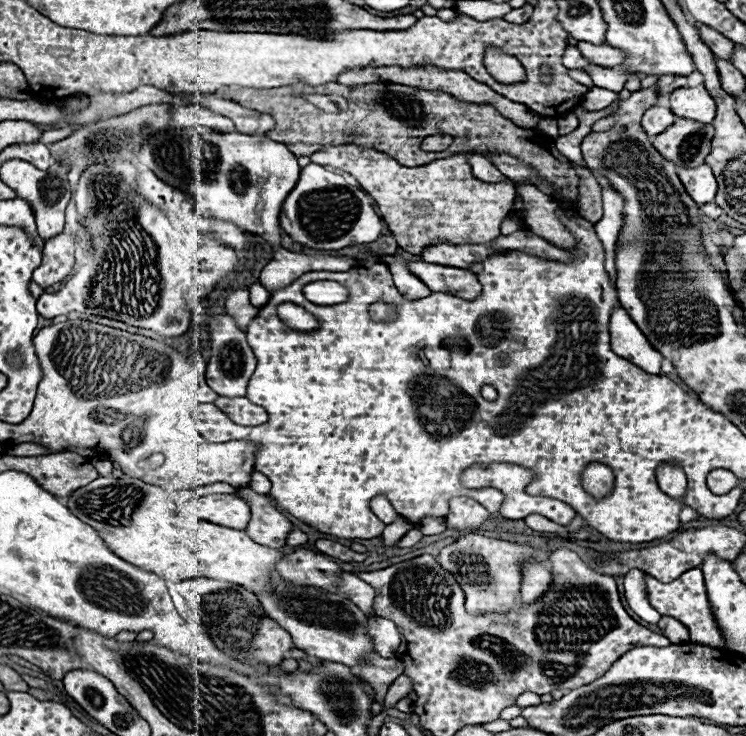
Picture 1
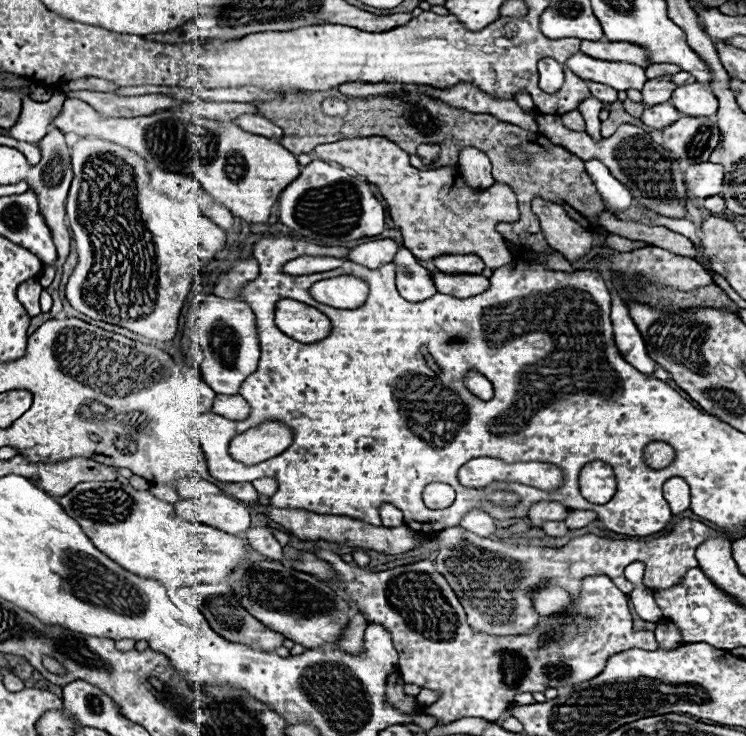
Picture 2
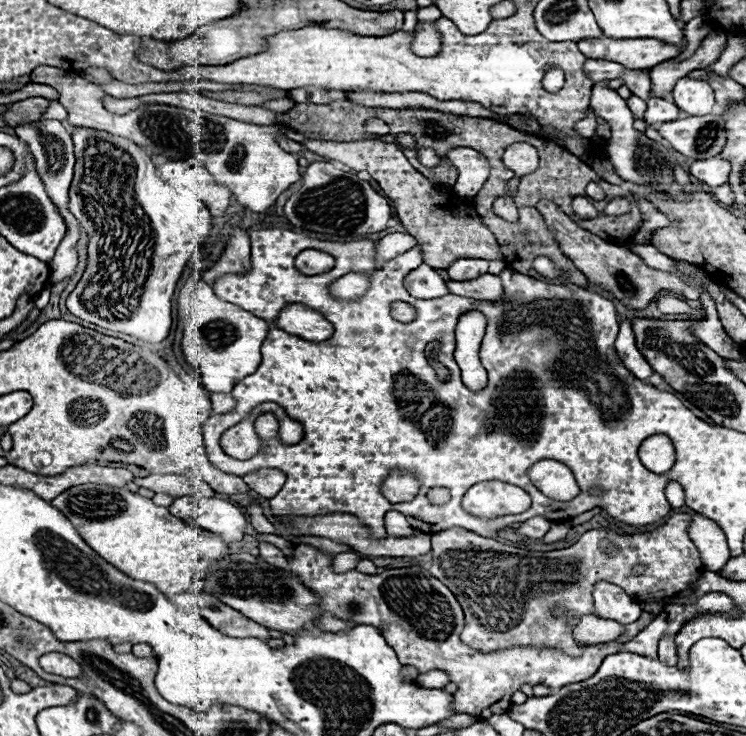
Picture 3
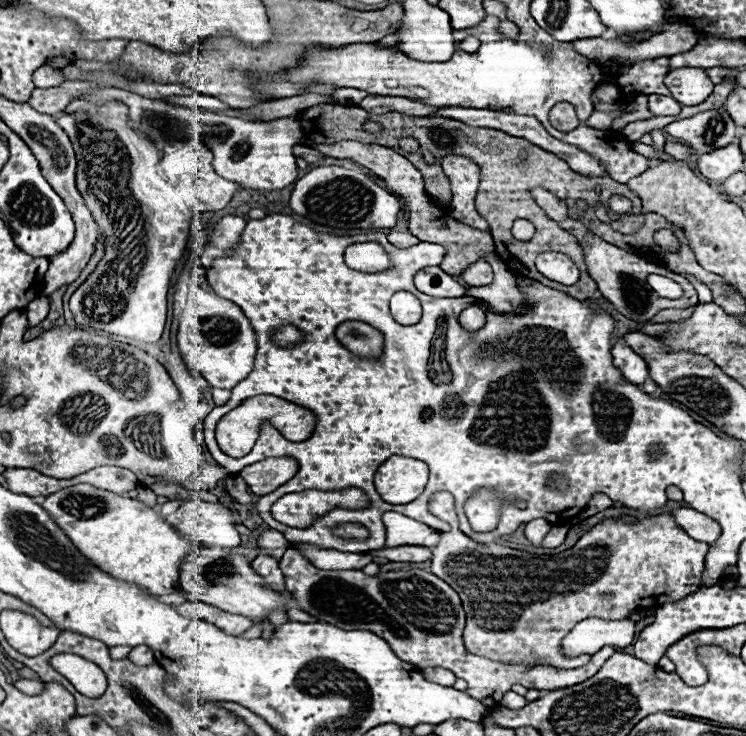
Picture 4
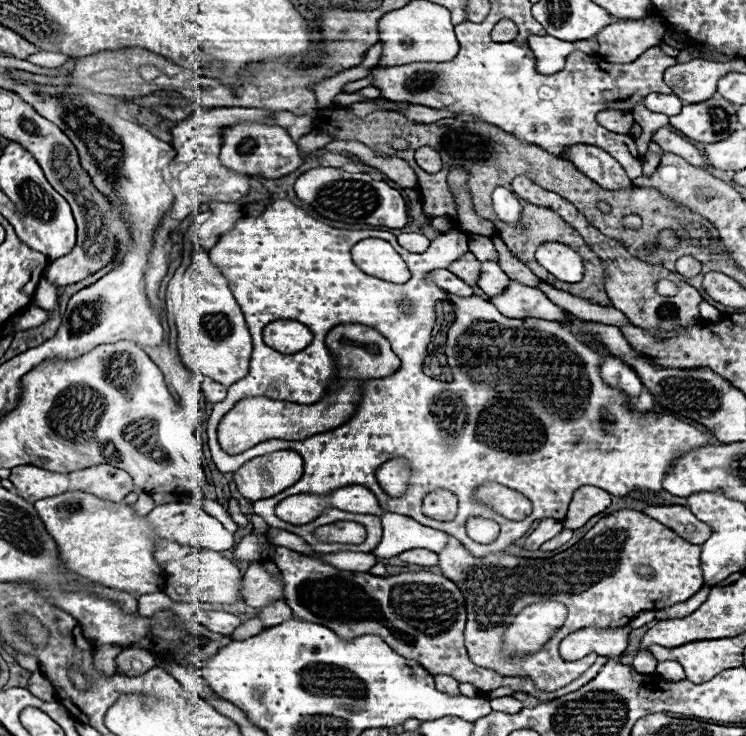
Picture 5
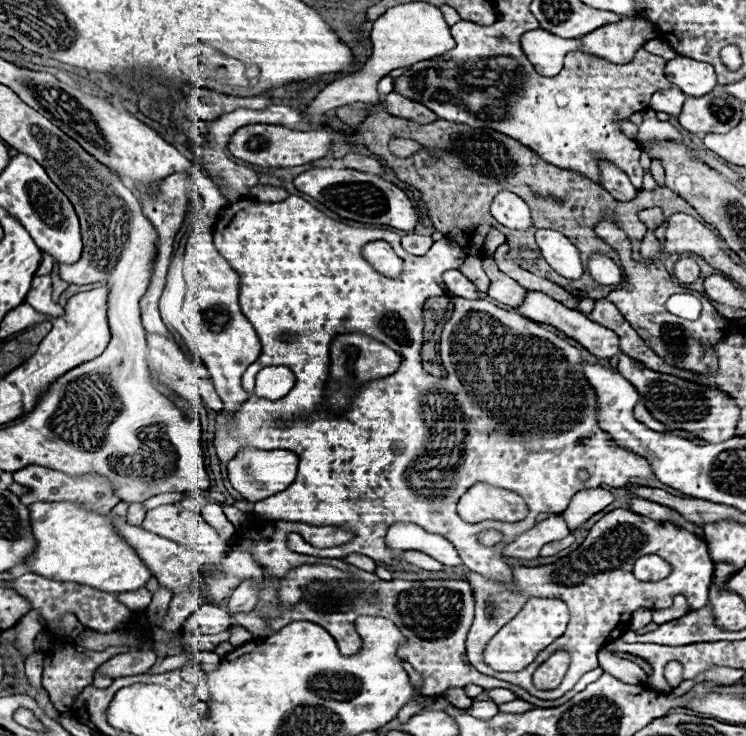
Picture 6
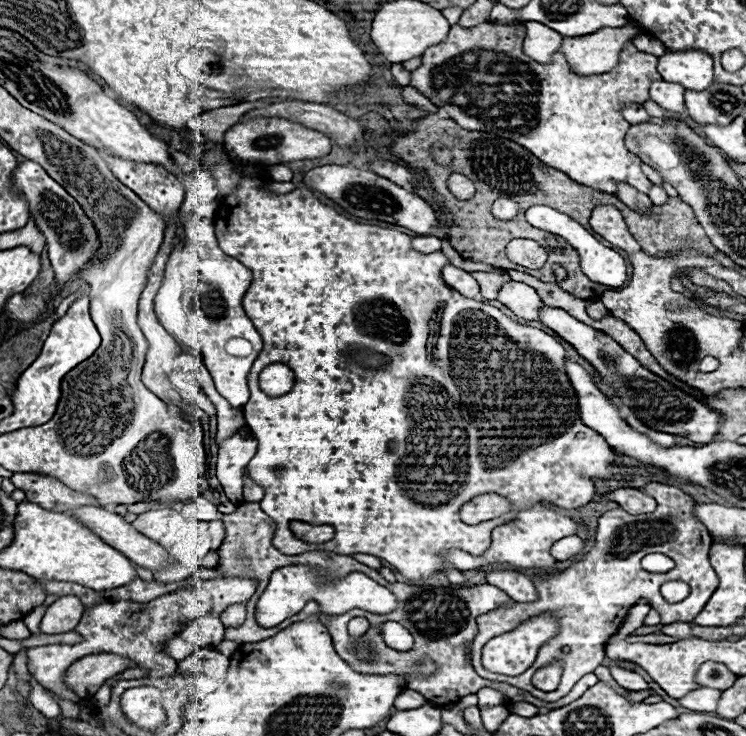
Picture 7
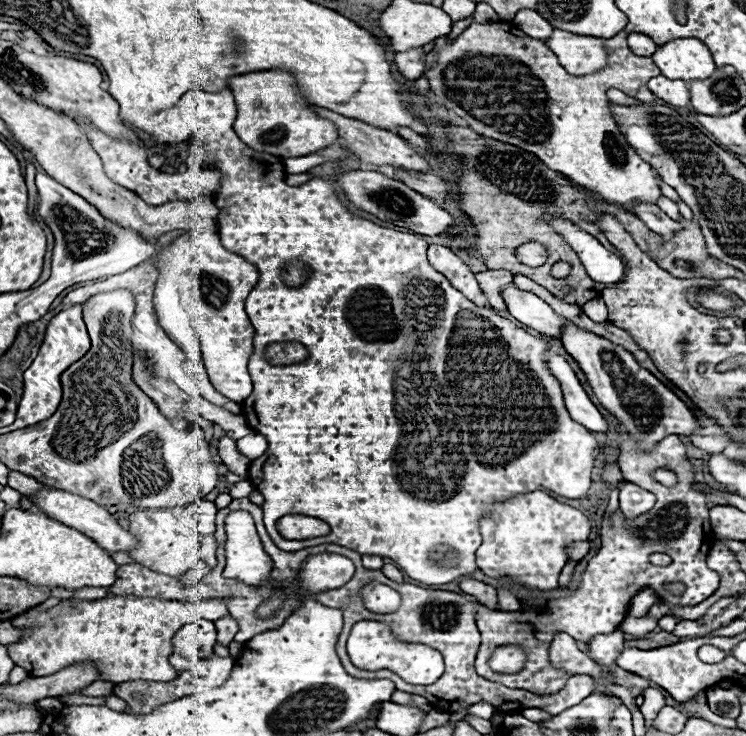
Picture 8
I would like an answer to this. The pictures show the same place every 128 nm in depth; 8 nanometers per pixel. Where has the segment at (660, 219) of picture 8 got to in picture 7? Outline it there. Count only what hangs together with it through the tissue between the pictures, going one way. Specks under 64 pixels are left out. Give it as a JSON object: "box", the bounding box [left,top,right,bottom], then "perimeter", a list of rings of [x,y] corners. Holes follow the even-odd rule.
{"box":[616,184,652,214],"perimeter":[[[620,184],[618,186],[618,194],[616,194],[628,208],[644,214],[644,212],[650,212],[652,208],[652,200],[648,198],[648,194],[642,194],[642,192],[636,192],[632,186],[628,184]]]}

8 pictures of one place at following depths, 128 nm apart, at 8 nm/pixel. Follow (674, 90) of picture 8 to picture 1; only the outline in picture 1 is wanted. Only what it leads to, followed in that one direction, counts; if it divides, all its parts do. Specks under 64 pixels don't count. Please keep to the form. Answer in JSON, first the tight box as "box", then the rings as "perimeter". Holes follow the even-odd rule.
{"box":[642,104,676,138],"perimeter":[[[658,104],[644,112],[642,128],[652,138],[652,136],[658,136],[660,132],[664,132],[670,124],[674,124],[674,120],[676,120],[676,116],[672,114],[672,110],[666,104]]]}

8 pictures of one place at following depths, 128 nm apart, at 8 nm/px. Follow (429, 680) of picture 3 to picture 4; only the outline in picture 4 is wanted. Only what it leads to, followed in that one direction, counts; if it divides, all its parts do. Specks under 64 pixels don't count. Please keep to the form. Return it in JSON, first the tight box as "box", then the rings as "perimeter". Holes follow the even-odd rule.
{"box":[422,668,456,686],"perimeter":[[[424,668],[422,674],[426,680],[436,682],[440,686],[454,686],[454,682],[456,682],[456,676],[444,668]]]}

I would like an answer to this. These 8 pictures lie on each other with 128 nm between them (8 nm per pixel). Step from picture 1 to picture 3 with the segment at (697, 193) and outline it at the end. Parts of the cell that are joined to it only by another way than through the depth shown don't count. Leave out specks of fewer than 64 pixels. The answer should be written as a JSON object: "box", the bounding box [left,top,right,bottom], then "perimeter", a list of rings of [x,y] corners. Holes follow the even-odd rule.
{"box":[690,156,730,188],"perimeter":[[[720,156],[696,160],[690,166],[690,174],[696,176],[700,182],[716,188],[716,186],[728,182],[728,176],[730,176],[730,160],[724,160]]]}

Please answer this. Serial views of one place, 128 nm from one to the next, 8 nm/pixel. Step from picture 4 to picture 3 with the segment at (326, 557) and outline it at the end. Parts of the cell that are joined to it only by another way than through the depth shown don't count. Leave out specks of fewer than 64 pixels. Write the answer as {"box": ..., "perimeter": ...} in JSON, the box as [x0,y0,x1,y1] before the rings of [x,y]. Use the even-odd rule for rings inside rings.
{"box":[332,552,360,572],"perimeter":[[[342,552],[342,554],[336,554],[334,556],[334,562],[332,562],[332,568],[334,572],[346,572],[346,570],[354,570],[360,562],[360,554],[358,552]]]}

